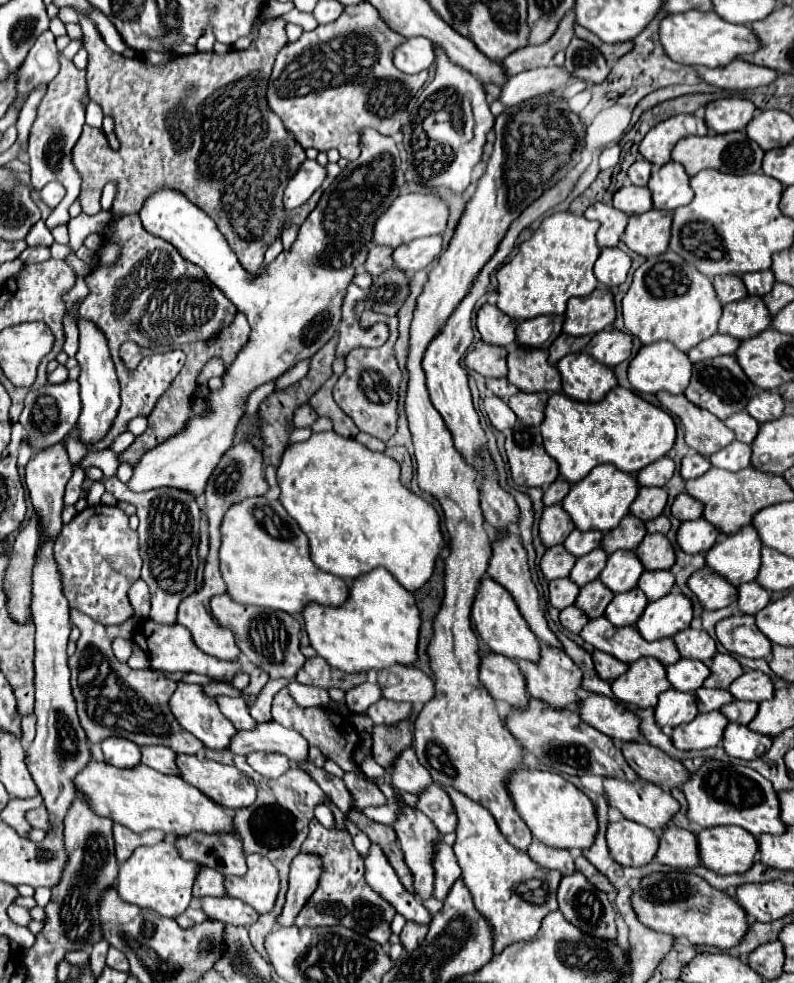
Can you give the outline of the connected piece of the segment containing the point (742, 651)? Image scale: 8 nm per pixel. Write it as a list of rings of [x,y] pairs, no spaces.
[[[732,615],[716,625],[718,641],[734,655],[750,659],[770,657],[772,643],[756,627],[754,615]]]

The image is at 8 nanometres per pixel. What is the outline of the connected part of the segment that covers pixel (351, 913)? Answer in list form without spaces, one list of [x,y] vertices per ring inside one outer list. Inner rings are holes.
[[[310,821],[310,833],[302,843],[302,853],[318,855],[322,861],[322,875],[318,889],[312,893],[304,909],[298,913],[294,925],[298,927],[324,927],[324,925],[344,925],[370,937],[378,945],[386,945],[390,937],[390,921],[394,909],[374,893],[364,879],[362,859],[352,845],[352,837],[346,831],[326,829],[320,821]]]

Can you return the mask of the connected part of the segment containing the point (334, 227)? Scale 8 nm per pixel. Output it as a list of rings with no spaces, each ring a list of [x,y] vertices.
[[[362,129],[360,149],[362,149],[360,157],[348,163],[342,169],[342,173],[334,179],[334,183],[322,193],[316,209],[300,225],[298,239],[294,241],[294,245],[288,251],[282,251],[270,265],[262,265],[256,275],[246,273],[246,269],[242,269],[242,263],[238,261],[236,253],[230,249],[226,237],[222,237],[222,233],[216,229],[212,217],[206,215],[202,209],[198,209],[186,195],[170,187],[158,187],[154,193],[150,193],[150,197],[146,197],[146,203],[140,211],[140,219],[142,225],[148,229],[148,233],[166,239],[180,251],[184,259],[202,267],[208,279],[236,305],[240,313],[248,317],[252,331],[244,349],[240,349],[236,359],[230,363],[230,367],[226,367],[222,375],[222,387],[206,395],[204,413],[192,415],[182,431],[178,431],[174,437],[166,439],[164,443],[146,451],[140,457],[140,461],[134,465],[132,479],[126,483],[132,491],[142,493],[156,487],[178,487],[194,493],[196,497],[202,495],[212,469],[216,467],[222,453],[234,441],[236,425],[246,413],[246,403],[250,393],[262,383],[274,381],[278,375],[294,367],[298,361],[310,359],[326,341],[332,339],[334,331],[340,325],[340,317],[342,317],[340,307],[346,287],[352,281],[356,267],[360,267],[366,261],[366,251],[372,245],[370,233],[374,229],[374,221],[386,211],[386,207],[390,207],[390,203],[398,197],[400,187],[404,185],[404,173],[400,169],[400,153],[392,137],[386,137],[376,129]]]

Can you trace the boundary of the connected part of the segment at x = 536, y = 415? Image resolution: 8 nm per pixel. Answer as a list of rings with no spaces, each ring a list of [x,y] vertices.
[[[516,393],[508,399],[508,407],[518,415],[524,425],[538,427],[544,421],[544,407],[548,401],[548,393]]]

